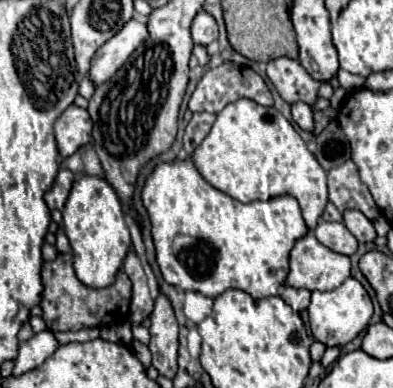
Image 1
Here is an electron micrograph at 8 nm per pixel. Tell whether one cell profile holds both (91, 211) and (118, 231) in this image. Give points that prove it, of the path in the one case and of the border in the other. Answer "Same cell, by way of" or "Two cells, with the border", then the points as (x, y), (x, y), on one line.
Same cell, by way of (104, 208)

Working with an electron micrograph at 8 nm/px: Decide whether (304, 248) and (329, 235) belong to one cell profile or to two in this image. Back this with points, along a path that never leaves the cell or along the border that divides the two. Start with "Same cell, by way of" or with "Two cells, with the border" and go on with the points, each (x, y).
Two cells, with the border (313, 231), (316, 240), (320, 244), (334, 252), (338, 252), (338, 254), (345, 254), (350, 257)

